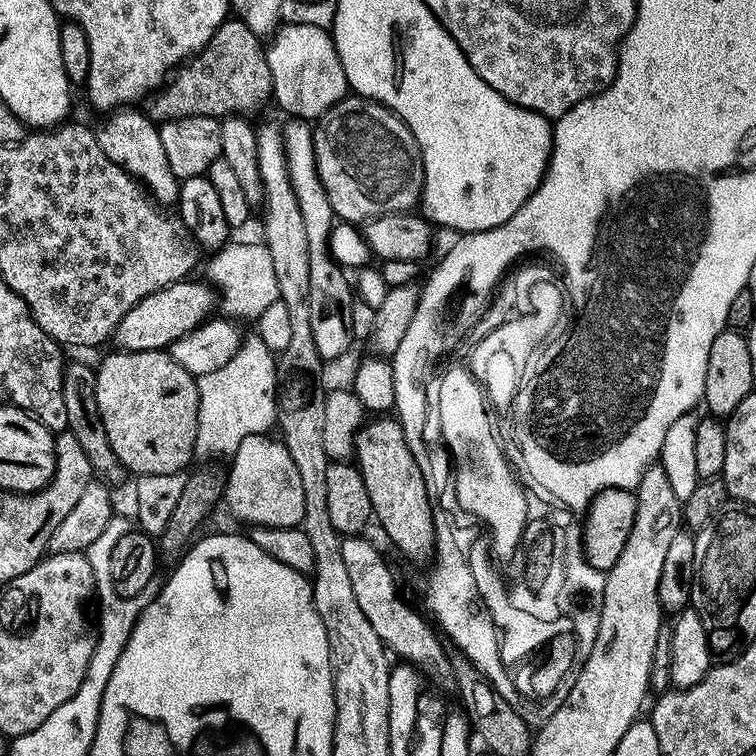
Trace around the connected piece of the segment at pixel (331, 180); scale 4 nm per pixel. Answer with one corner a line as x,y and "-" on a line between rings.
349,94
315,121
317,174
335,215
344,222
412,212
422,200
422,154
414,134
389,108

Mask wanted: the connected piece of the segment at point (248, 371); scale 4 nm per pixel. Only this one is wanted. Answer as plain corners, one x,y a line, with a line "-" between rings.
250,336
243,339
238,351
224,366
219,367
217,371
211,371
210,374
197,377
199,410
195,455
204,457
204,460
208,460
206,458
210,456
230,458
237,452
243,438
265,435
271,431
278,420
278,374
280,370
275,353
271,352
260,337

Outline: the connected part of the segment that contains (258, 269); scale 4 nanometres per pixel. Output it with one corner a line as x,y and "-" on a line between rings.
231,241
216,250
206,266
207,281
217,290
218,306
225,317
255,320
279,299
272,257
265,243

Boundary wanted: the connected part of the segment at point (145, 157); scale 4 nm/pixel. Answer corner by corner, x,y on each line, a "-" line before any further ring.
134,108
117,109
107,115
100,128
97,127
96,141
106,158
135,176
157,204
171,207
178,201
181,181
172,172
170,162
162,144
159,125
143,112

